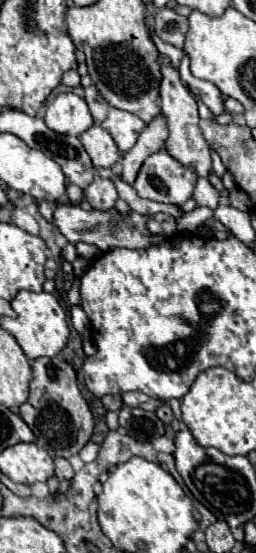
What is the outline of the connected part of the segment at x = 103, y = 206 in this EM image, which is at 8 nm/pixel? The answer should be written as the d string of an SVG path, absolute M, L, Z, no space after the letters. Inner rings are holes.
M95 175L93 183L89 187L85 187L83 193L85 193L85 199L89 201L89 205L93 209L99 209L99 211L113 209L115 201L119 197L115 183L111 179L105 179L105 177L99 177L99 175Z

